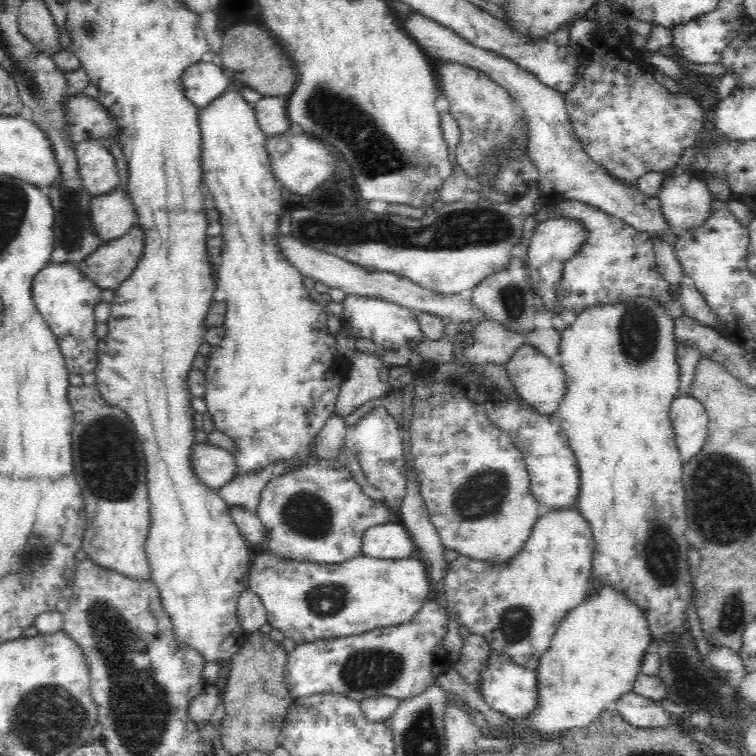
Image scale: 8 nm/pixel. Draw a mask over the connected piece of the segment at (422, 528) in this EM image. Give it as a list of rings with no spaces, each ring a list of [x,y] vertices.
[[[416,474],[407,476],[407,490],[402,504],[402,522],[415,548],[420,548],[430,562],[430,580],[434,584],[440,584],[446,578],[446,570],[448,570],[449,562],[444,559],[446,548],[441,543],[436,529],[431,525],[426,505],[419,493]]]

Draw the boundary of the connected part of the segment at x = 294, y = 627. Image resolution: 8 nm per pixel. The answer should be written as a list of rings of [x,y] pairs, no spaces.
[[[265,551],[255,557],[252,565],[249,568],[249,590],[258,595],[267,612],[267,623],[272,628],[280,630],[286,638],[292,638],[298,644],[306,644],[306,642],[314,642],[314,640],[333,638],[338,636],[354,636],[377,628],[386,628],[404,624],[406,621],[412,620],[420,607],[428,601],[428,592],[430,592],[430,583],[427,580],[426,568],[424,563],[414,557],[406,556],[400,560],[380,560],[370,556],[358,555],[350,560],[342,561],[340,564],[318,564],[313,562],[283,559],[272,555]]]

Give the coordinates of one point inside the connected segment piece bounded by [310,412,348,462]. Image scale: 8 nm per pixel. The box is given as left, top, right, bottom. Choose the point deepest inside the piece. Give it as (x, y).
(331, 439)

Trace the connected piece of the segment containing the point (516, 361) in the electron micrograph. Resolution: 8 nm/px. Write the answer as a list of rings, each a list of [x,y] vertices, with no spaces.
[[[522,345],[504,364],[514,390],[524,403],[528,403],[541,415],[551,415],[560,406],[566,392],[566,377],[561,366],[554,365],[541,350]]]

